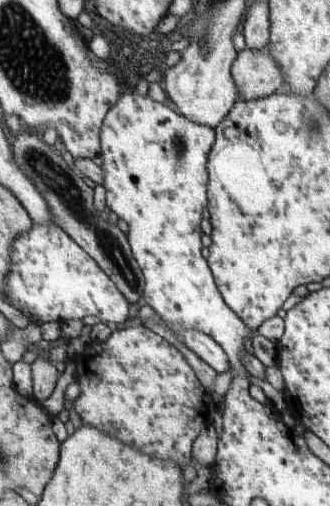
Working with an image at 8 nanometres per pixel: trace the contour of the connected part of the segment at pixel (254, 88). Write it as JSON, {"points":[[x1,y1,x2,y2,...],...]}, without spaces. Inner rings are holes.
{"points":[[268,47,249,49,237,53,231,69,239,95,245,100,269,97,282,91,285,79,281,67,273,59]]}

